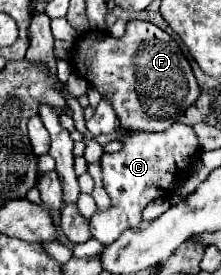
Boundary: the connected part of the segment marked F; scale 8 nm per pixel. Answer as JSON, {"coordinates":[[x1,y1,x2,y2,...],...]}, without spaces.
{"coordinates":[[129,20,121,38,89,30,75,40,73,68,111,102,117,120,127,130,167,130,199,96,197,80,179,44,159,26]]}

